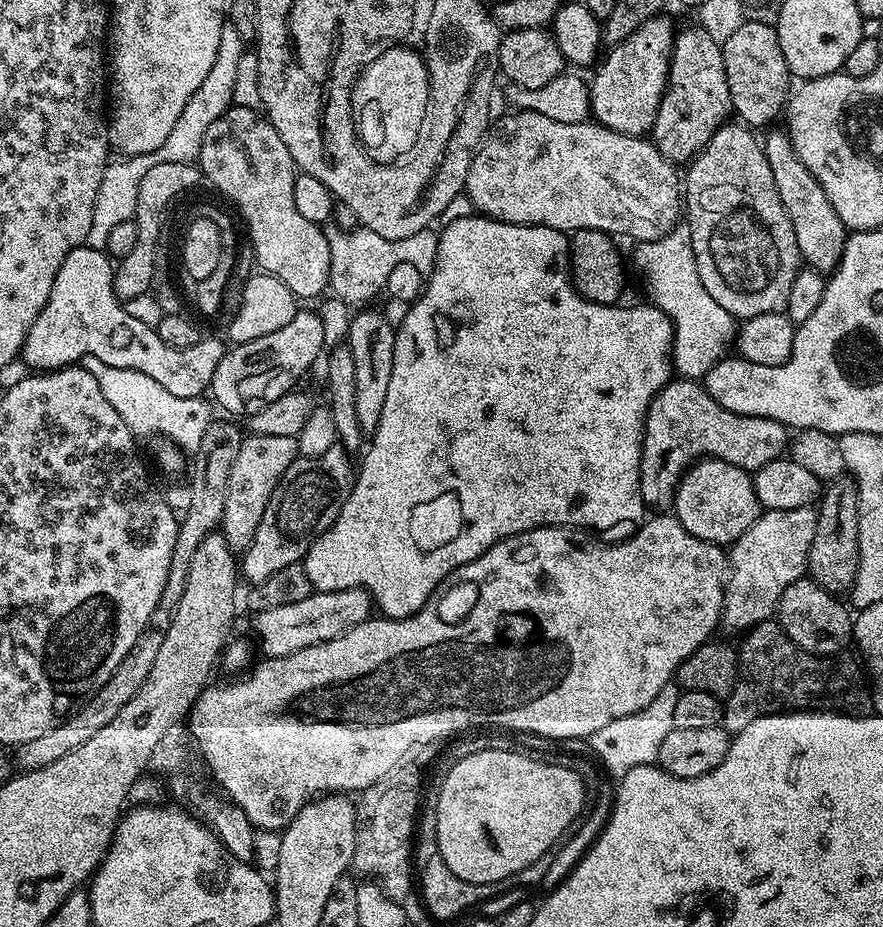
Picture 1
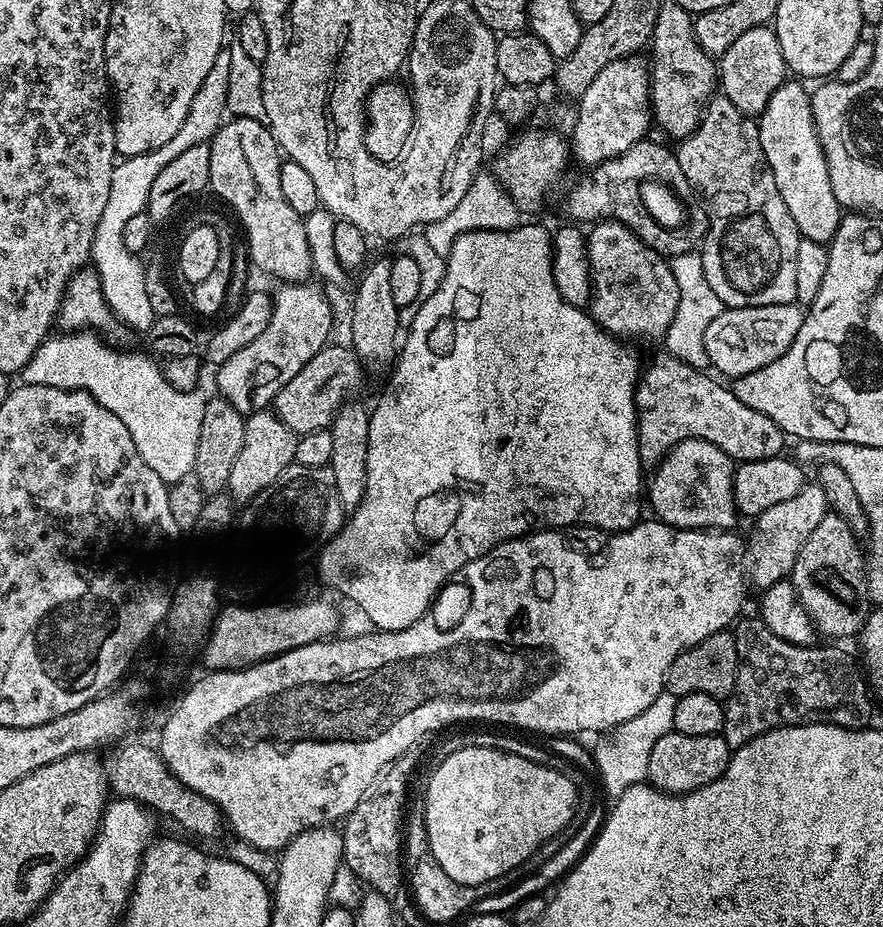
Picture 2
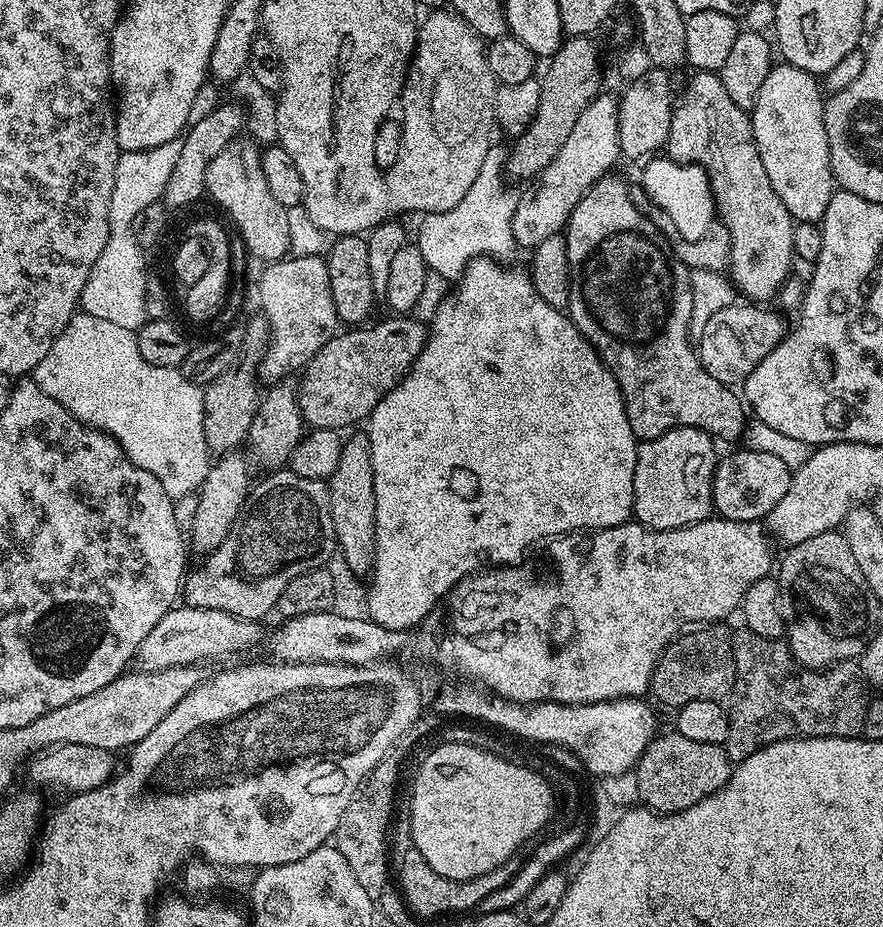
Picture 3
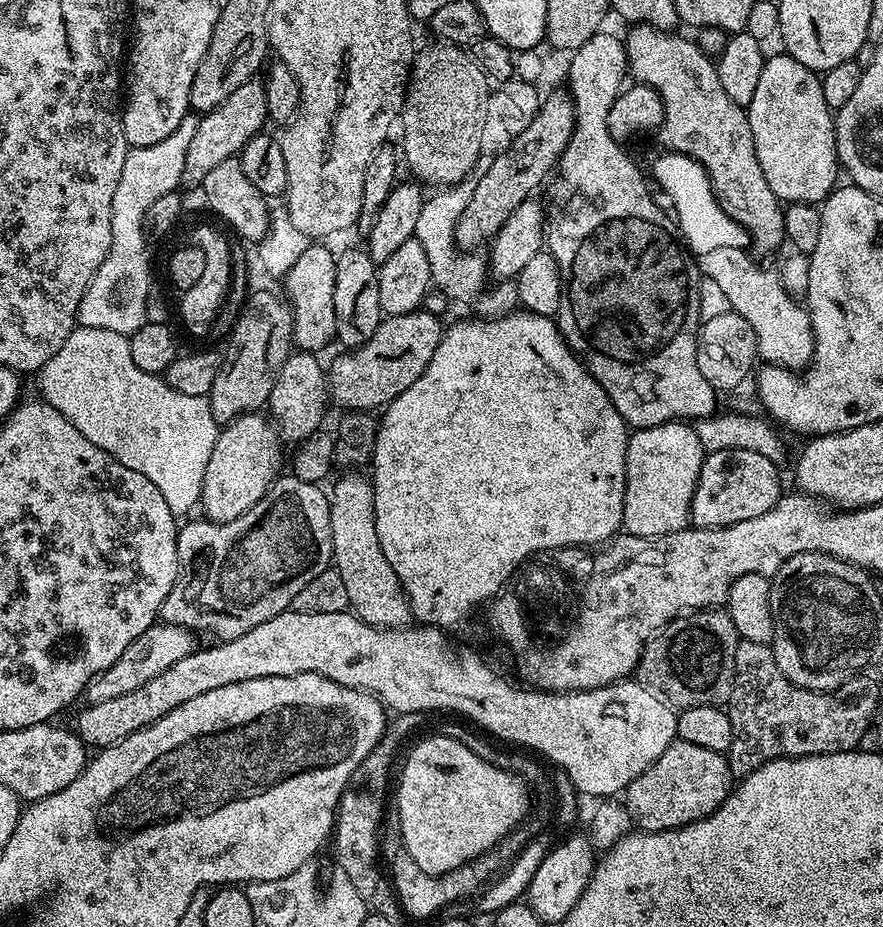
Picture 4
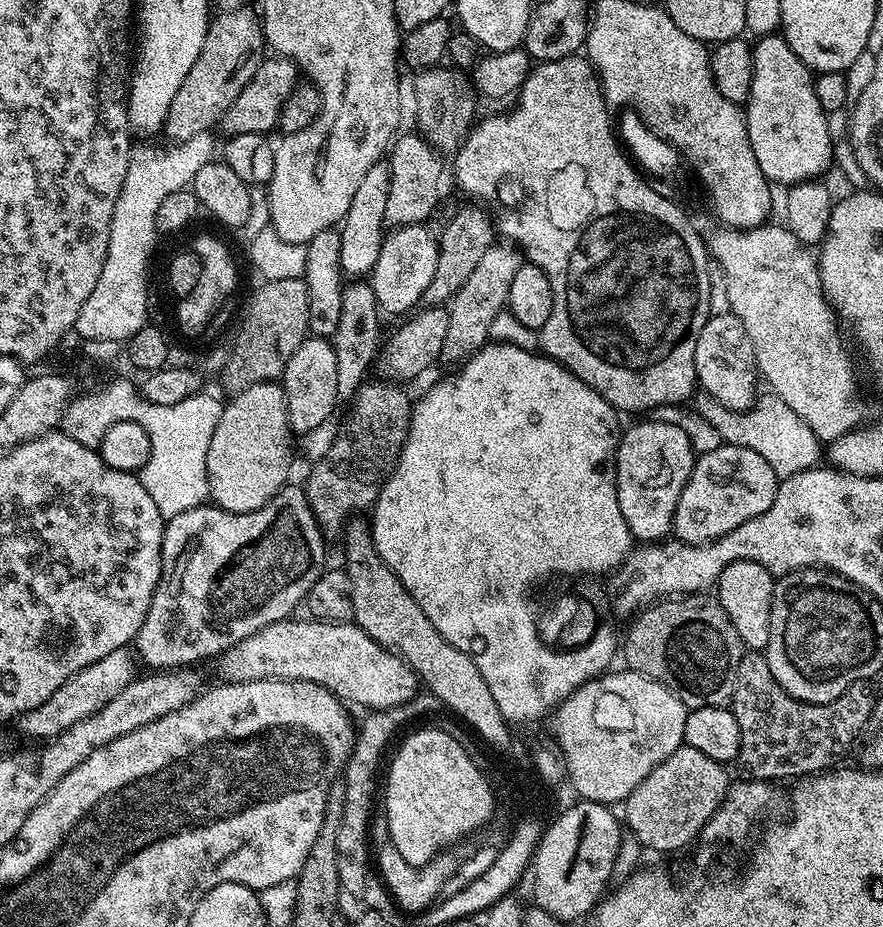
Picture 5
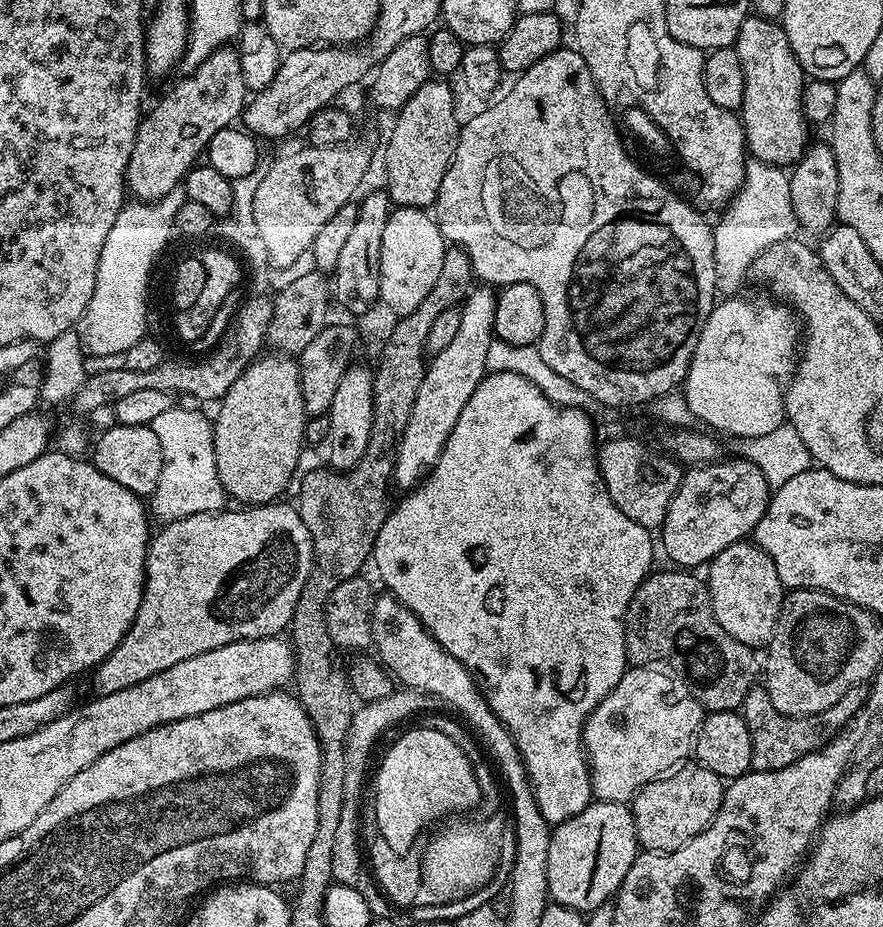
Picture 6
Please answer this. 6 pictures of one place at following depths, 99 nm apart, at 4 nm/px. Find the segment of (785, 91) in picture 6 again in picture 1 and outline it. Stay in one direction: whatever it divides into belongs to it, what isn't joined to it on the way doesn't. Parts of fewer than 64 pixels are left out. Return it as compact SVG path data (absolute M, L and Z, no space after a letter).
M787 131L772 132L768 137L765 135L762 143L766 162L770 162L770 171L774 173L774 186L778 186L778 194L782 198L782 206L786 206L790 226L794 226L794 238L798 242L801 261L825 274L835 272L850 235L849 229L844 227L842 218L834 214L834 206L830 206L826 190L818 186L818 178L814 178L802 158L798 158Z

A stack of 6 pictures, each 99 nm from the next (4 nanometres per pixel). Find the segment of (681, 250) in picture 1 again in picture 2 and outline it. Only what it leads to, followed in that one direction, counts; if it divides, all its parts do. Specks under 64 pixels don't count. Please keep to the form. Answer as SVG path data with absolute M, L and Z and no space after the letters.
M693 250L686 254L671 257L674 282L678 282L678 310L674 310L674 322L670 322L667 332L662 337L667 355L678 358L687 364L704 366L708 364L708 355L704 349L704 335L706 326L718 318L718 314L725 309L724 303L710 290L710 282L702 270L702 258L699 251Z

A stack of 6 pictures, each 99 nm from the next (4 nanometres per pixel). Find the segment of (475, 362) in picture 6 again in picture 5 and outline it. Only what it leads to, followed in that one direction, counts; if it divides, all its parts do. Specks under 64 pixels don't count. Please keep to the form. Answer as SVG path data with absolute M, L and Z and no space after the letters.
M504 242L493 243L492 247L486 250L486 254L482 254L482 259L471 272L470 278L466 278L462 290L458 290L458 294L454 294L447 305L450 326L446 329L446 342L440 351L440 360L443 363L459 365L480 351L489 343L490 322L494 322L494 318L498 318L498 314L505 311L510 282L514 282L514 274L518 274L522 256L515 247L500 243Z

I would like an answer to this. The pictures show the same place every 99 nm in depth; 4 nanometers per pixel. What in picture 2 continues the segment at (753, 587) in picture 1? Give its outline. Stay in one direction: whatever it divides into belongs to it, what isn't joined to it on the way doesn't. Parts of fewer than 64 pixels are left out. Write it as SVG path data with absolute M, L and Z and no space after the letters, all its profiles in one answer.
M805 483L794 498L786 498L786 502L778 502L778 506L770 506L762 515L755 517L752 533L746 536L746 572L760 590L774 586L774 582L787 580L792 575L792 567L798 558L798 550L802 550L802 542L810 538L814 526L829 515L830 505L826 494L819 483Z

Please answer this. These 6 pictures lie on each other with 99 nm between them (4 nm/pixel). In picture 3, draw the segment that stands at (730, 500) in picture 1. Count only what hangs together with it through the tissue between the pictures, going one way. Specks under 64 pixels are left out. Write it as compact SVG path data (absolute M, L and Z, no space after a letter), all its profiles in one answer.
M675 428L658 438L643 441L636 449L636 465L634 466L634 506L632 507L632 514L635 523L643 524L645 528L653 528L655 532L661 532L662 530L685 528L691 524L697 524L698 522L709 519L714 512L712 506L712 479L716 473L716 465L718 463L718 451L716 452L715 446L717 447L713 437L703 432L701 428Z

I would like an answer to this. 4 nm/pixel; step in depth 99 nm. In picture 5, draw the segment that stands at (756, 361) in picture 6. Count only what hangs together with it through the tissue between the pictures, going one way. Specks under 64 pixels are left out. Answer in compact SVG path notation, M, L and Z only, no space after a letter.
M709 316L706 326L702 326L702 334L698 334L694 362L699 387L707 395L735 412L747 412L753 407L758 373L756 360L752 356L752 343L740 320L728 316Z

